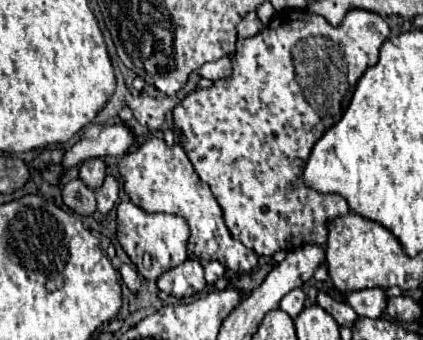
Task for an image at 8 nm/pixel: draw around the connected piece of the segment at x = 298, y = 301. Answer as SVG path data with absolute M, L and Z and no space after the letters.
M294 288L290 290L282 300L280 300L280 308L290 316L290 318L296 318L300 314L300 310L304 308L304 292L300 288Z

